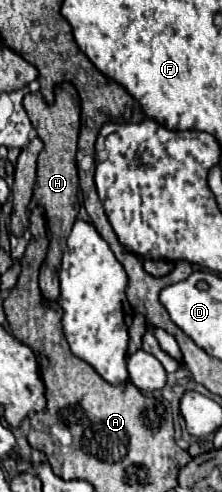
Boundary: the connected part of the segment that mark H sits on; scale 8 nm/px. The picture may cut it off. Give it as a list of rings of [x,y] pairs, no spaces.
[[[61,83],[55,87],[55,103],[47,105],[41,95],[29,93],[23,99],[23,107],[37,131],[37,135],[43,141],[43,151],[39,153],[39,163],[37,163],[37,187],[35,195],[29,204],[29,211],[38,205],[45,209],[47,215],[47,225],[51,231],[51,243],[49,243],[49,253],[45,259],[45,265],[53,271],[41,271],[39,273],[39,287],[41,293],[47,301],[57,301],[59,299],[59,279],[57,279],[57,269],[61,263],[61,255],[65,251],[65,241],[67,235],[75,223],[75,217],[79,213],[79,178],[76,163],[76,153],[78,137],[80,132],[81,101],[71,83]]]

